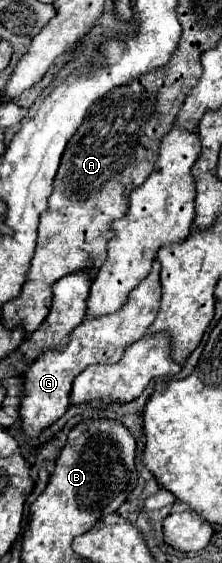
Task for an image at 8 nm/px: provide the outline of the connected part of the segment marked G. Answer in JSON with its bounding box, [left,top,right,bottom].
[20,259,162,437]

